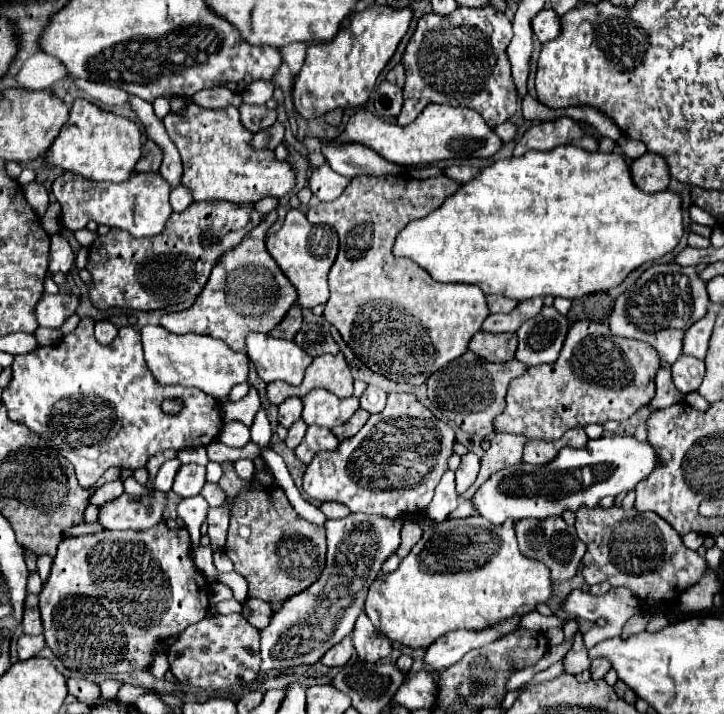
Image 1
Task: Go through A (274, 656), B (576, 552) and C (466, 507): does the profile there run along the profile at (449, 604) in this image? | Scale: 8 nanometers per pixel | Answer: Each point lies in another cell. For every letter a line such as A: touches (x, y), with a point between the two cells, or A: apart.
A: touches (368, 591)
B: touches (532, 557)
C: touches (462, 517)

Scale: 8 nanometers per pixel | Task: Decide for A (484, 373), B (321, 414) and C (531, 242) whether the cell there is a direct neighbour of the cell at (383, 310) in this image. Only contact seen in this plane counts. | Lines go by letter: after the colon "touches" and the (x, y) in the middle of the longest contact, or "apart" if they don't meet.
A: touches (445, 365)
B: apart
C: touches (419, 264)

